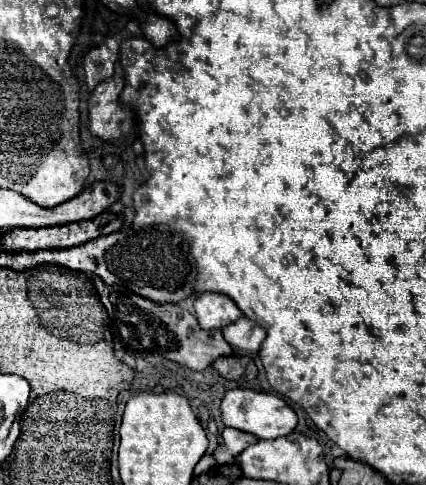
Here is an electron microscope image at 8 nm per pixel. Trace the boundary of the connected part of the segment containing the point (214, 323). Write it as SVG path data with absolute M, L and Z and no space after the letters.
M220 292L198 294L194 308L196 308L196 318L204 330L224 328L226 324L232 324L242 316L234 300Z

